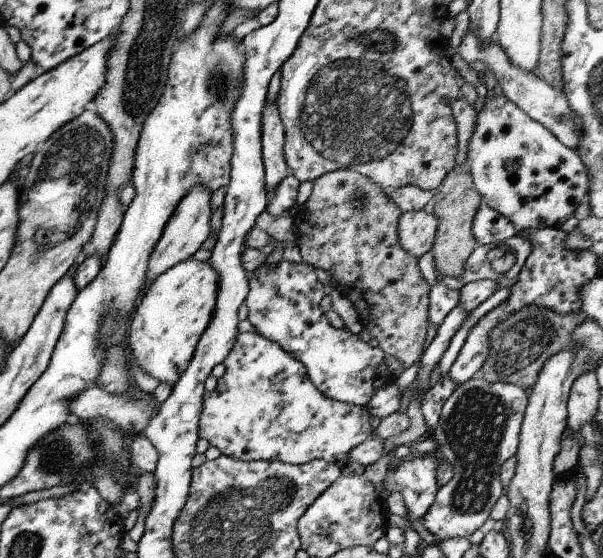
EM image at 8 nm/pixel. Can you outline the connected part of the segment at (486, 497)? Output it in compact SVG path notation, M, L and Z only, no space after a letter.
M469 379L458 385L453 395L445 401L443 412L437 425L431 429L429 437L437 442L438 454L453 465L453 479L438 489L435 502L422 518L423 526L433 534L435 540L446 541L455 537L467 537L490 517L493 506L502 496L500 470L513 455L517 454L520 443L520 430L524 414L529 404L525 389L505 382L487 382L485 379Z

